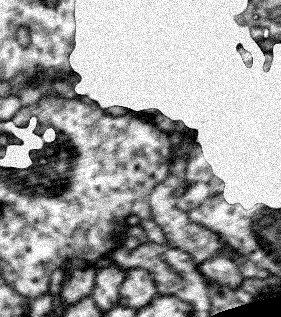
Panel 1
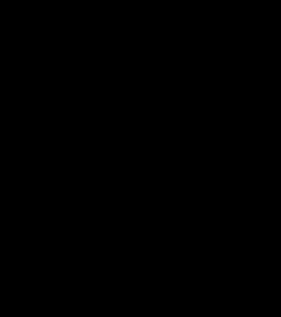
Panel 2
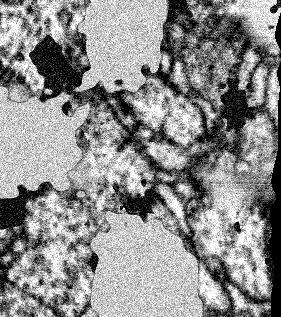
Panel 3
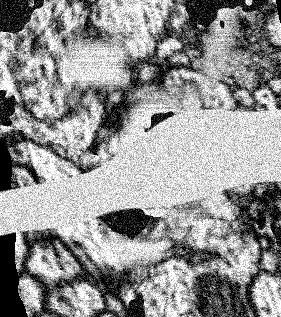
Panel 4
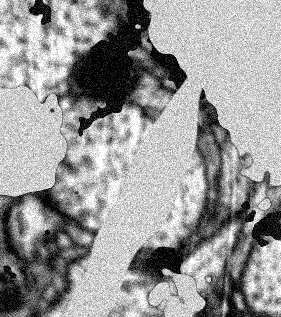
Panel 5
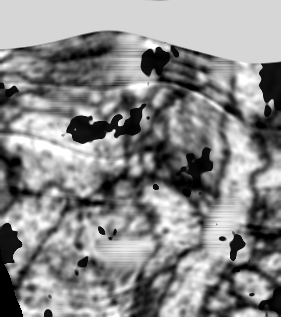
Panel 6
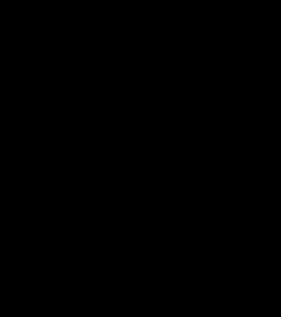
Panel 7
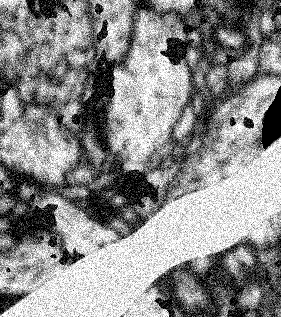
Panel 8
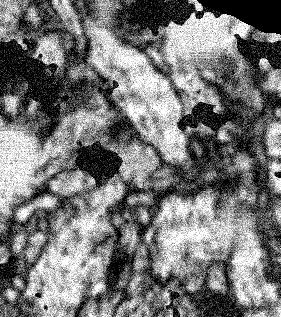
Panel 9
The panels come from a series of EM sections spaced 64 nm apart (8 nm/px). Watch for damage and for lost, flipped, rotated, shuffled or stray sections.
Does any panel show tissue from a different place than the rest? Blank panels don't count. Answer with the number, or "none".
5

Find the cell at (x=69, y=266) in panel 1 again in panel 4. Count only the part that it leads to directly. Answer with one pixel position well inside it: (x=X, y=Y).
(x=164, y=303)

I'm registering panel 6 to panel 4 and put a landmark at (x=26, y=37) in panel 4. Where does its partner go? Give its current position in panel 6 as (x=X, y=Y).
(x=87, y=275)

